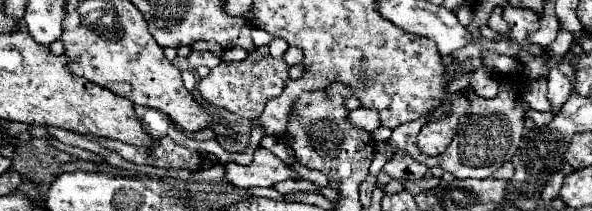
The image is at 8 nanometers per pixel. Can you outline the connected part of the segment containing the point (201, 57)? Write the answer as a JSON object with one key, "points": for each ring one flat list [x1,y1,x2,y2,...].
{"points":[[192,52,192,54,188,56,188,62,190,62,190,68,198,68,198,66,214,68,214,66,218,66,222,60,220,60,220,56,210,54,210,52]]}

